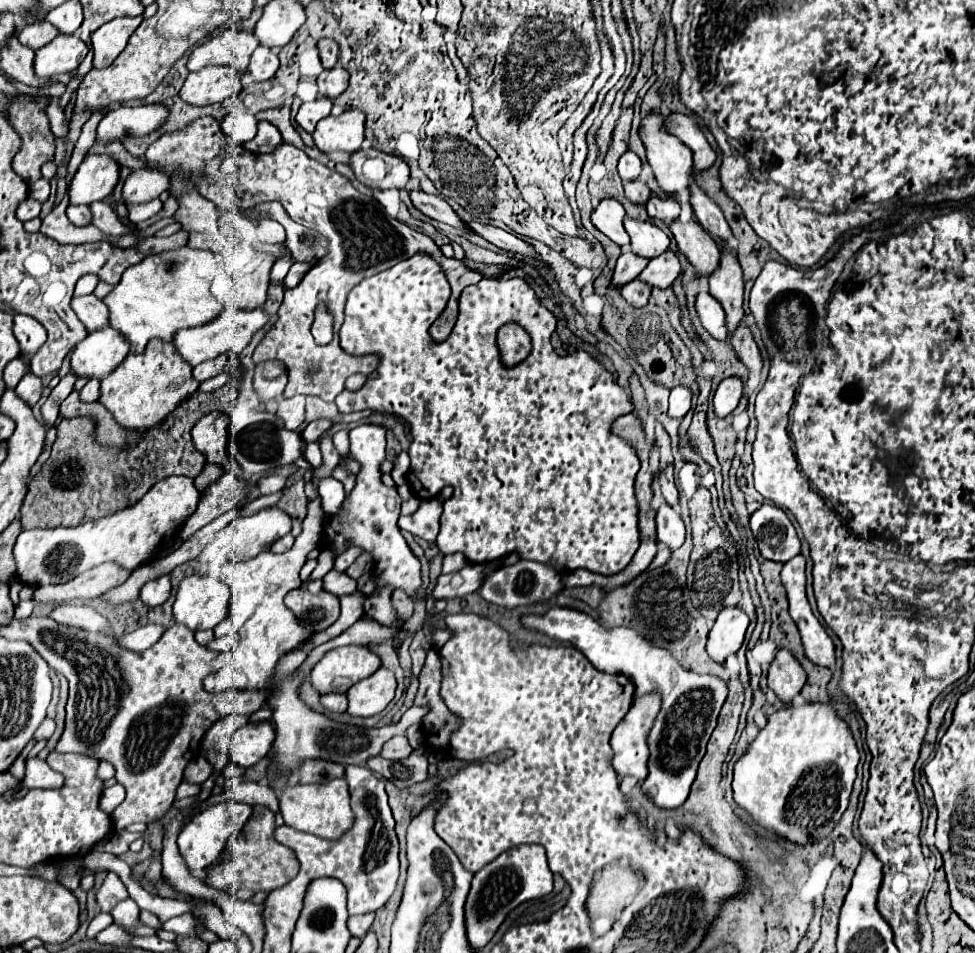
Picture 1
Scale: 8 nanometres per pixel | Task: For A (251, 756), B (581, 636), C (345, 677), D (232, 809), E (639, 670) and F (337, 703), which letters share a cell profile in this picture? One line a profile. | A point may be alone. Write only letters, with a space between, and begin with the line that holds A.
A
B E
C
D
F

